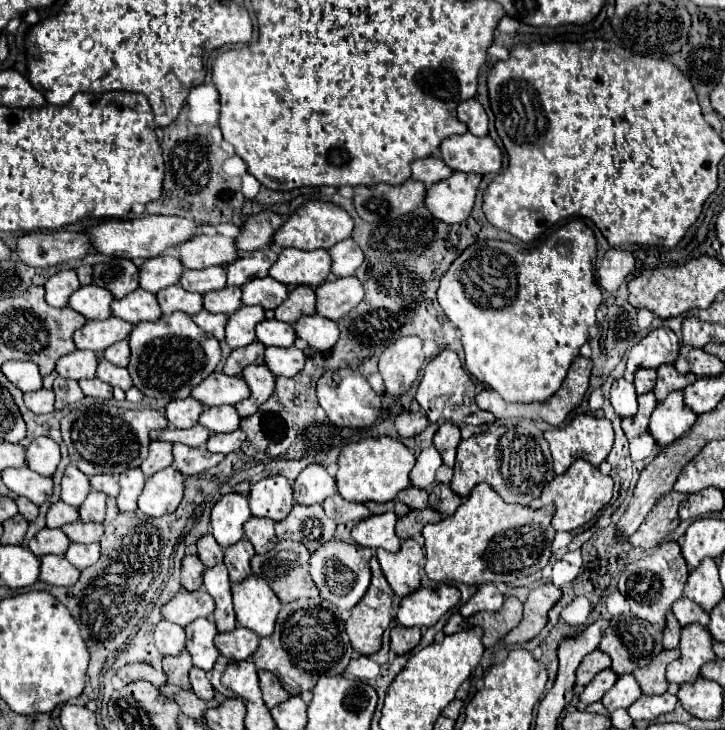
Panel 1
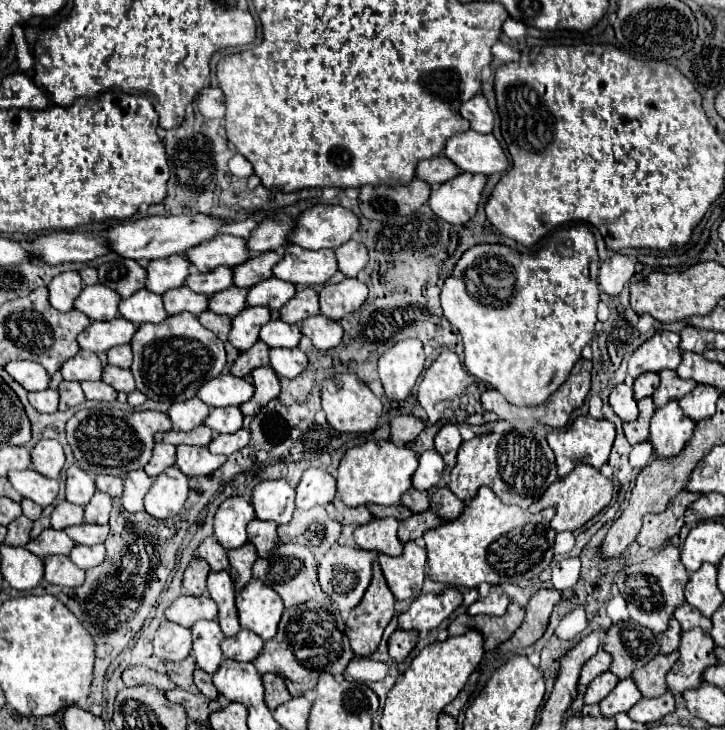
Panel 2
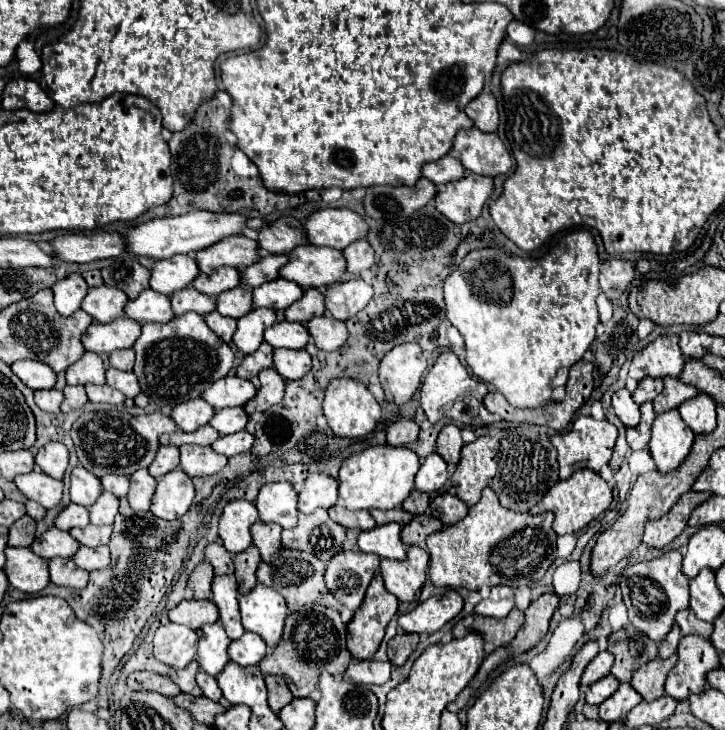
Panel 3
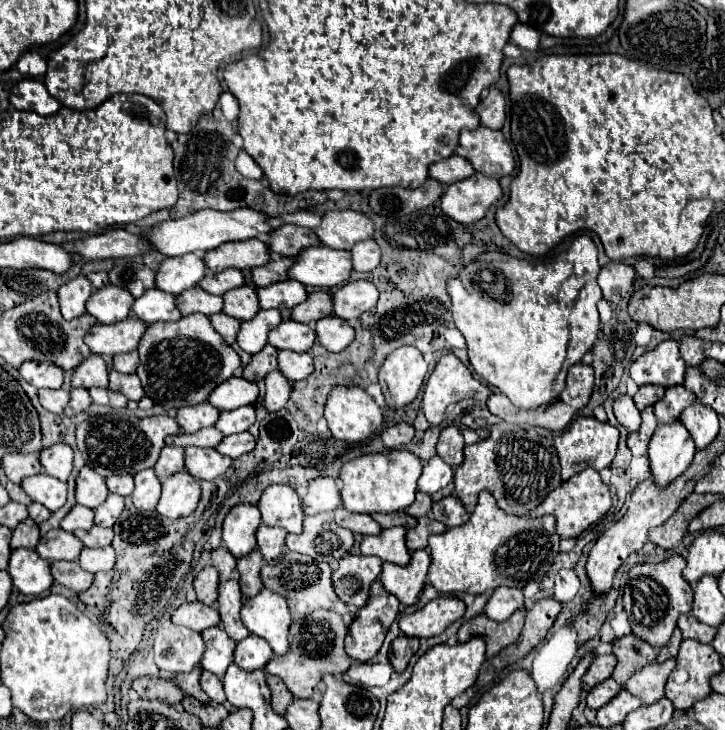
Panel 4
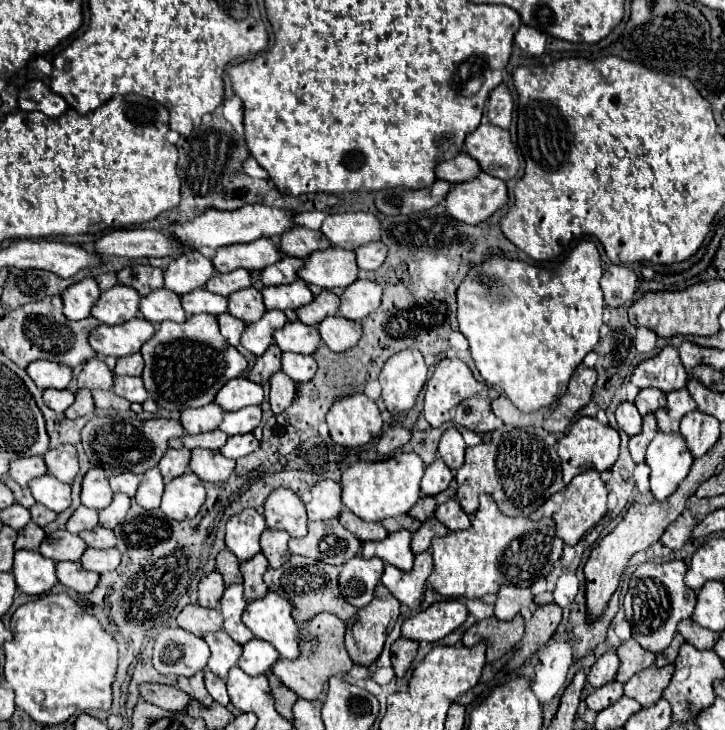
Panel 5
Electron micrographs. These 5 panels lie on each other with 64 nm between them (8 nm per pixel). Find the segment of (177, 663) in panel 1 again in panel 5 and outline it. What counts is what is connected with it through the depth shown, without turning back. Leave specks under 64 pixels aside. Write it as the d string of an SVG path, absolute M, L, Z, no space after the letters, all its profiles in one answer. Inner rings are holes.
M202 672L194 674L192 678L178 678L178 688L184 690L190 698L198 700L204 706L212 704L212 696L208 696L208 690L204 688L204 674Z

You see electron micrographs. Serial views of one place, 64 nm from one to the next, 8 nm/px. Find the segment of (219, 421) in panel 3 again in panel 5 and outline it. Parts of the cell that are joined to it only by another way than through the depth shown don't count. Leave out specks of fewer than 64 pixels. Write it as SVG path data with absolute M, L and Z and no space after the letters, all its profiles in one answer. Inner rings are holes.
M248 406L236 412L226 412L224 422L220 424L220 428L228 434L228 436L236 436L236 434L248 434L254 432L254 428L262 422L262 410L260 406Z

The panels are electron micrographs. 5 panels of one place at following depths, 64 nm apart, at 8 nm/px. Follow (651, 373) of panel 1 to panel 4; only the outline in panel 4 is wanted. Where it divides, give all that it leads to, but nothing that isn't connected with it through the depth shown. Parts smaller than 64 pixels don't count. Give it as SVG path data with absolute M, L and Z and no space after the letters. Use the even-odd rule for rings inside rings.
M648 384L648 386L642 386L642 388L636 392L634 404L638 406L638 410L644 410L646 406L654 406L656 400L662 400L662 396L664 396L664 388Z

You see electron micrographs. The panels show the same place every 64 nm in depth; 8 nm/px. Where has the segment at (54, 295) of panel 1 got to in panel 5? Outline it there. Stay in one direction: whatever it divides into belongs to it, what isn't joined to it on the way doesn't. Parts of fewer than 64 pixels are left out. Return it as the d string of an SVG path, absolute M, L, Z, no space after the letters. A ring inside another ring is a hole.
M84 278L62 292L64 314L68 320L84 320L90 316L92 306L100 298L100 288L94 278Z

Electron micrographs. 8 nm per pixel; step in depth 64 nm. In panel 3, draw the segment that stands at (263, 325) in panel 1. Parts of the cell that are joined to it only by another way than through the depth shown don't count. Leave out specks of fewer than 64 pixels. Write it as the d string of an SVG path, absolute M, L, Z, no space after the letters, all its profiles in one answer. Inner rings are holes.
M278 322L264 332L266 342L272 348L292 348L292 350L302 350L310 342L308 338L308 328L300 322Z

